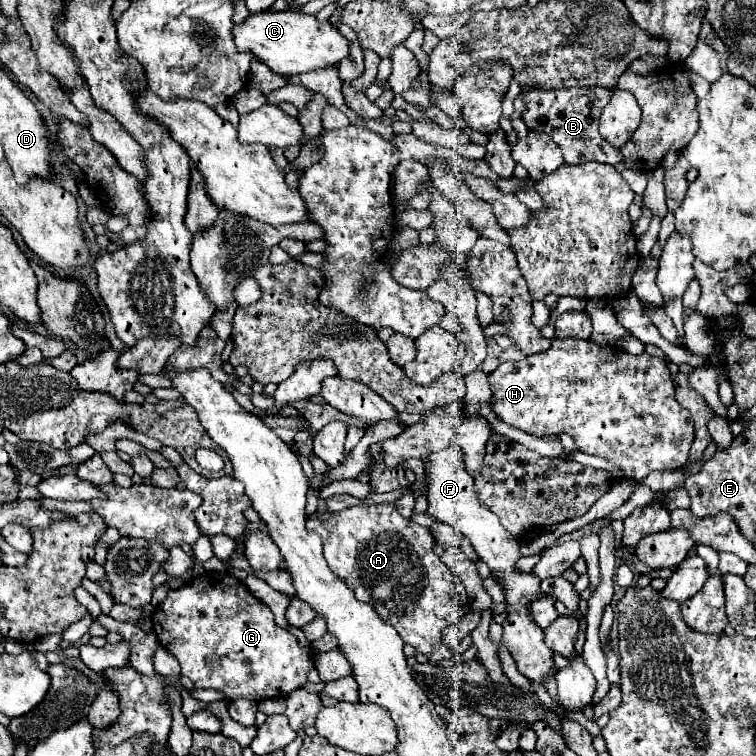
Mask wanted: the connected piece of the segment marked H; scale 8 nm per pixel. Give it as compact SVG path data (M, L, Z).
M552 339L552 345L550 349L542 351L542 353L536 353L536 355L530 355L522 361L516 361L516 363L502 363L498 365L496 371L490 373L490 387L492 387L492 401L490 401L490 409L492 413L512 425L512 427L518 427L530 435L536 435L536 437L546 437L548 433L568 433L574 441L576 441L576 447L578 451L582 453L588 453L588 455L596 455L596 457L602 457L614 465L620 467L620 475L630 479L630 481L638 481L642 483L652 471L676 471L676 469L682 469L684 467L684 459L688 459L688 447L692 445L692 439L694 439L694 423L692 423L692 415L688 409L684 409L676 397L674 397L674 385L672 385L672 379L670 379L670 373L668 373L668 365L664 363L664 359L660 357L652 357L648 353L642 353L642 355L630 355L618 347L600 347L596 343L592 343L590 339Z

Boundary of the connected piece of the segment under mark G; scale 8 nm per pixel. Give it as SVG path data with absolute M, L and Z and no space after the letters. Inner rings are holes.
M206 571L204 575L184 583L184 587L168 591L168 597L152 615L152 629L160 645L178 659L184 677L198 687L220 691L228 701L248 699L260 703L264 699L288 697L294 689L300 689L308 681L308 671L316 665L314 651L310 647L302 647L292 633L278 627L272 611L228 571Z

